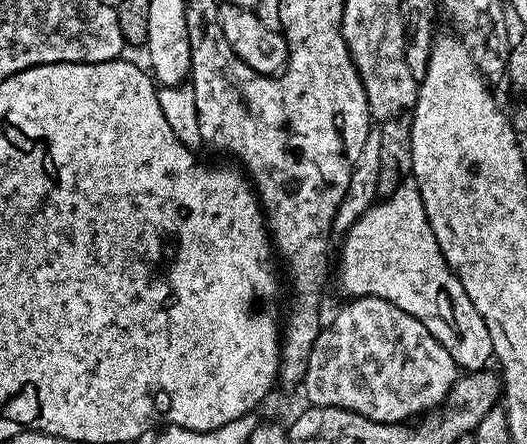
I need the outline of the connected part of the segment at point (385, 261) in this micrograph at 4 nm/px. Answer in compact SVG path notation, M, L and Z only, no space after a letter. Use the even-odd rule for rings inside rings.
M412 180L404 181L390 197L374 203L342 241L341 289L346 298L368 295L395 303L399 311L419 319L462 370L484 370L490 364L493 344L487 327L467 299L463 283L443 259L427 223L423 199Z

